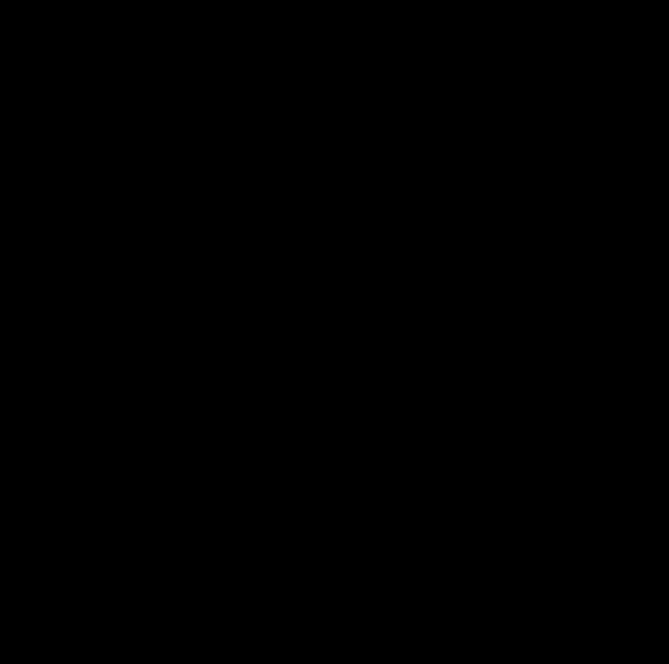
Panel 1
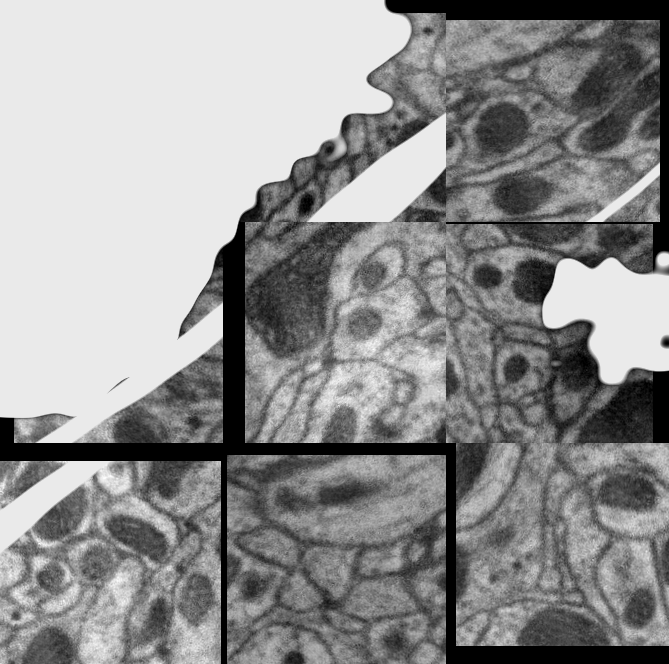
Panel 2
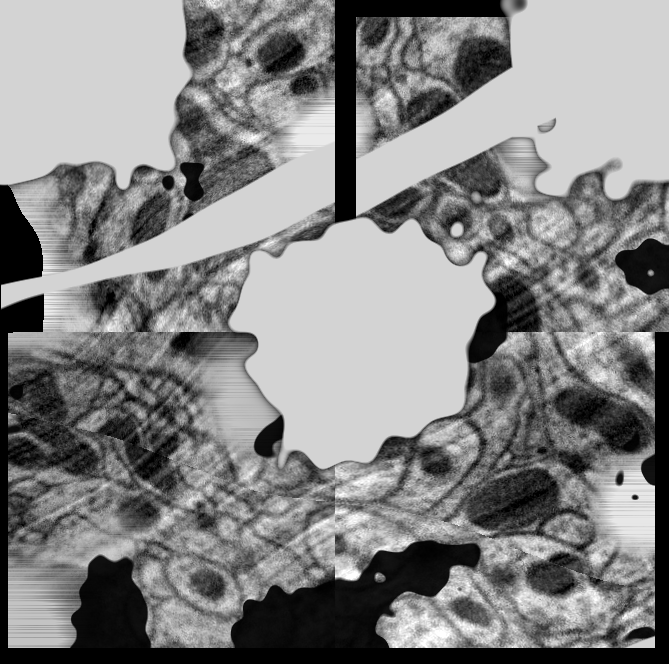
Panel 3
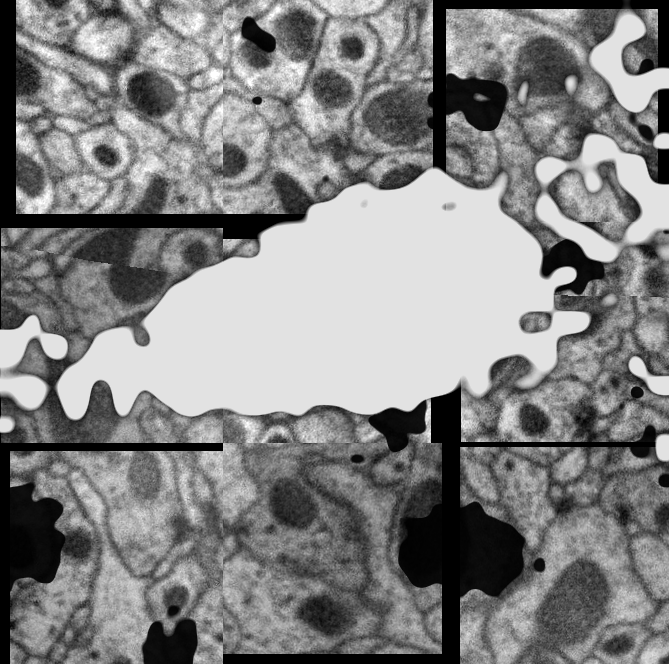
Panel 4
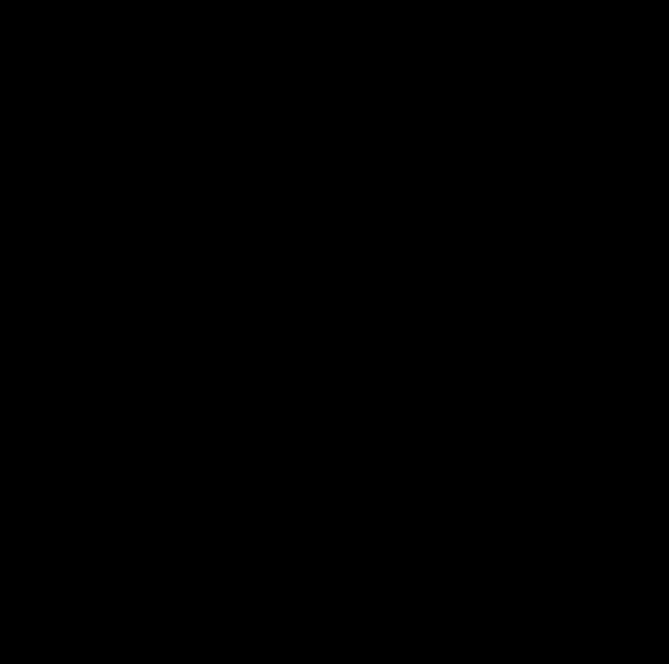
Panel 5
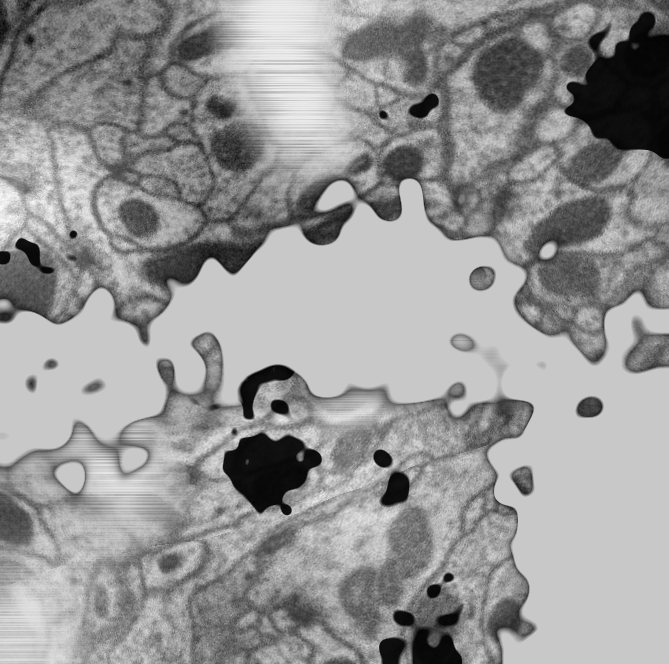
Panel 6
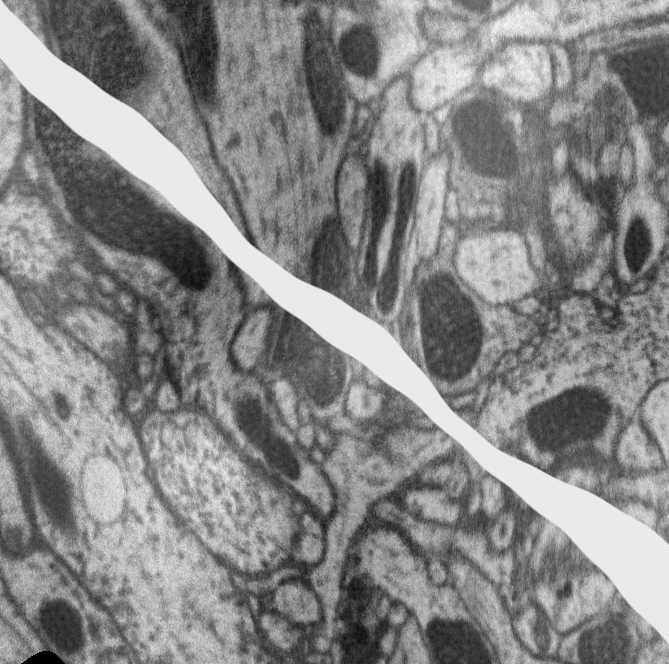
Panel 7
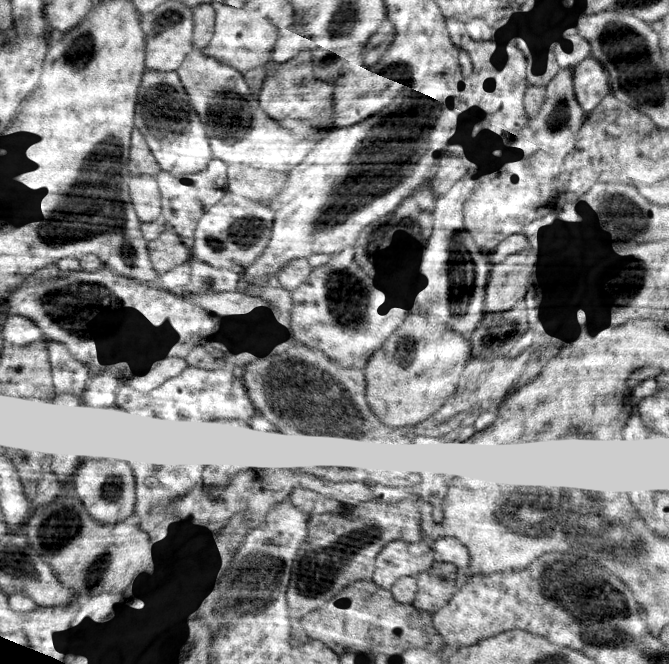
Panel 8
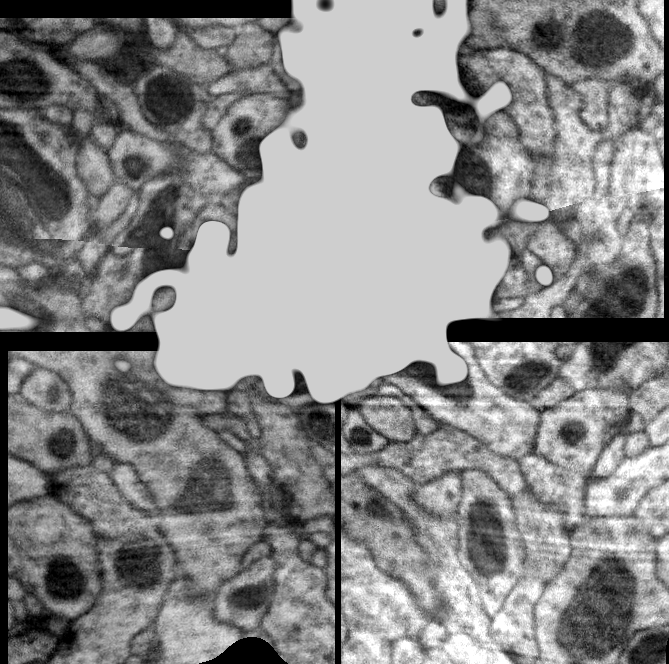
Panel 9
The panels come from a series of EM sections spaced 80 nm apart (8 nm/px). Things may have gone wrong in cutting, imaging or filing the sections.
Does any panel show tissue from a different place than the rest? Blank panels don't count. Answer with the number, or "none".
7

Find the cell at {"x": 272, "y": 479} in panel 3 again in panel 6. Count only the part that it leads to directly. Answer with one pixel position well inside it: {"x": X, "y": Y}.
{"x": 353, "y": 91}

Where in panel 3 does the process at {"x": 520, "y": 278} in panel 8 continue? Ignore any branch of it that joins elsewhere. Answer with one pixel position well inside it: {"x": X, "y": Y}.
{"x": 554, "y": 223}

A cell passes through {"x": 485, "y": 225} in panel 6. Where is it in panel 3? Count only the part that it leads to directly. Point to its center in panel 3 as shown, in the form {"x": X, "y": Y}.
{"x": 155, "y": 583}

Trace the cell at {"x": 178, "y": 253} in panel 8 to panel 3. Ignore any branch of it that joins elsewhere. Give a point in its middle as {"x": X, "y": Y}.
{"x": 211, "y": 467}

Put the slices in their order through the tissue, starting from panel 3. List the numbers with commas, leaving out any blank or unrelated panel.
3, 2, 4, 9, 6, 8

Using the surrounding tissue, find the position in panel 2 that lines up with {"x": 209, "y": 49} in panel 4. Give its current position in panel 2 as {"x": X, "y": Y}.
{"x": 336, "y": 590}

